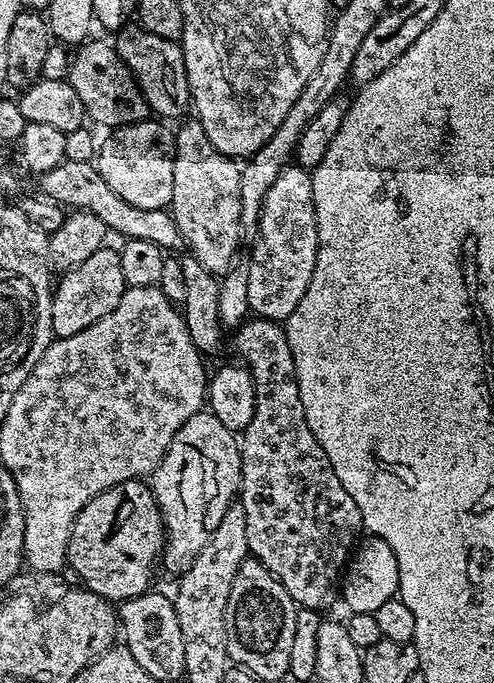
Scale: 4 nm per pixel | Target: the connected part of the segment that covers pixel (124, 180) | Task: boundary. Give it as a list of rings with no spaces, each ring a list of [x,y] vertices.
[[[156,118],[139,120],[136,124],[127,124],[124,128],[114,128],[107,133],[108,136],[99,145],[95,153],[94,165],[106,180],[110,189],[114,190],[120,198],[124,198],[131,206],[141,207],[142,210],[167,209],[172,202],[174,194],[174,136],[171,131],[167,132]]]

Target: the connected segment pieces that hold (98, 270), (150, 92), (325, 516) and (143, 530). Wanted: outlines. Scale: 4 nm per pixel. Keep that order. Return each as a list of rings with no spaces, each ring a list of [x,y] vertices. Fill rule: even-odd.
[[[103,246],[80,265],[65,271],[59,277],[52,293],[52,335],[59,338],[78,334],[86,326],[94,326],[98,318],[106,318],[122,298],[125,290],[119,251]]]
[[[128,22],[115,33],[114,47],[128,69],[136,75],[148,107],[157,117],[185,115],[184,107],[187,109],[190,104],[188,75],[184,65],[184,50],[177,41],[158,38],[158,34],[146,31],[139,23]]]
[[[247,319],[237,329],[234,344],[255,378],[254,418],[246,426],[240,442],[240,491],[238,502],[246,514],[246,542],[251,557],[262,562],[270,574],[282,582],[286,594],[301,608],[325,610],[337,603],[344,569],[362,536],[364,523],[354,498],[346,494],[326,450],[314,438],[314,430],[306,422],[298,390],[296,367],[284,328],[275,321]]]
[[[143,479],[107,488],[76,516],[68,543],[68,564],[80,575],[87,591],[123,602],[149,591],[152,563],[166,548],[166,525],[152,489]]]

